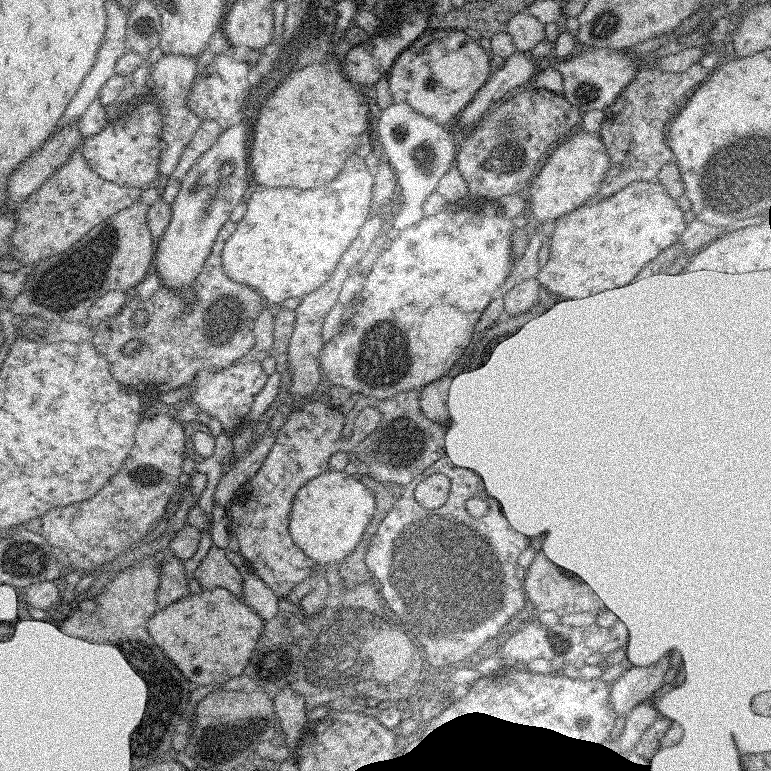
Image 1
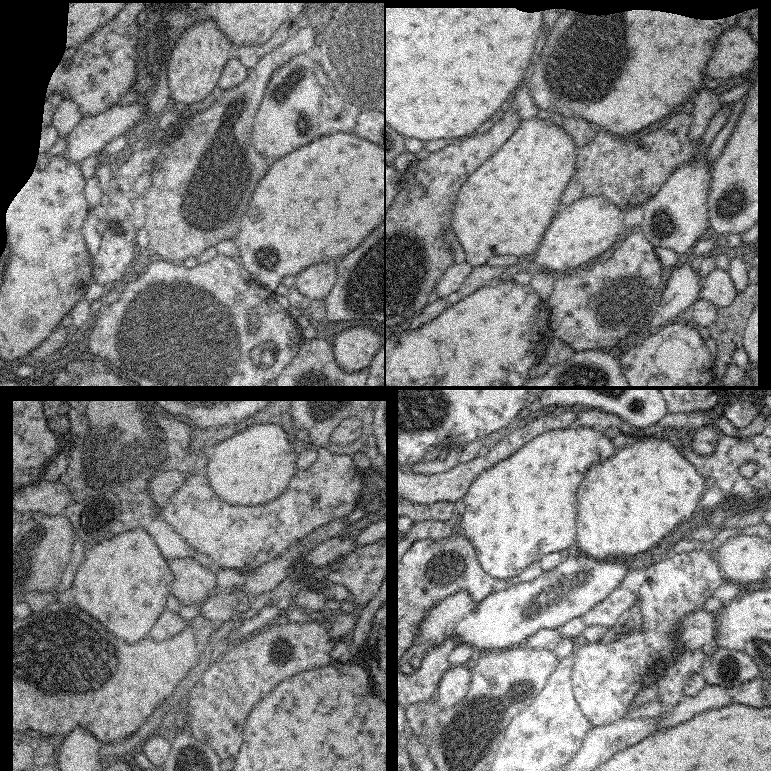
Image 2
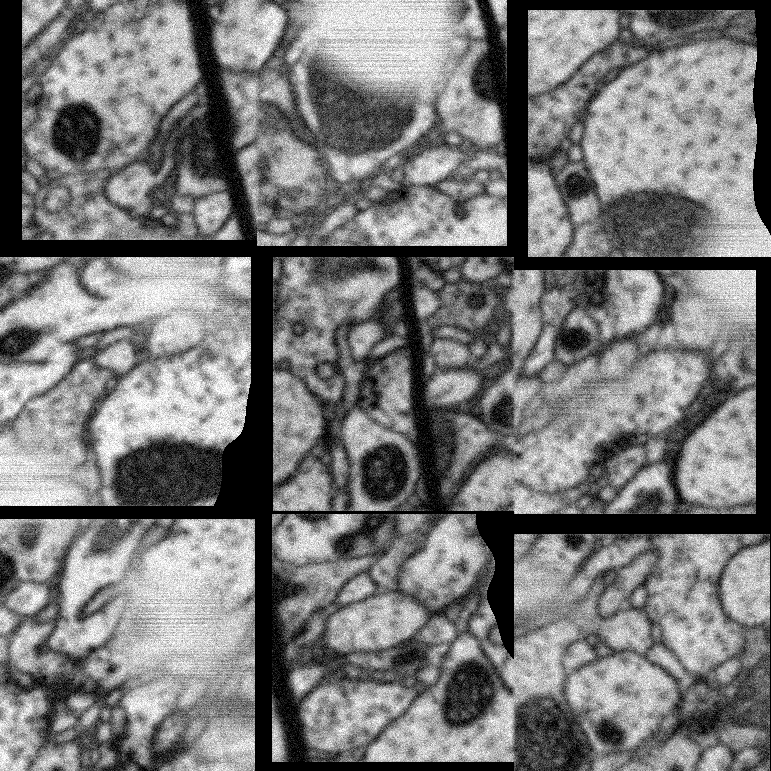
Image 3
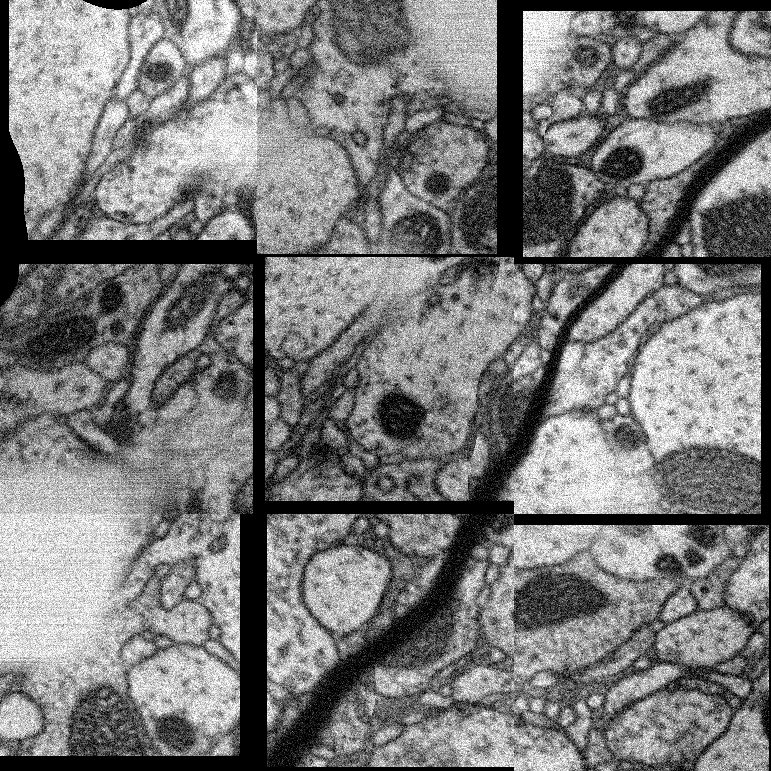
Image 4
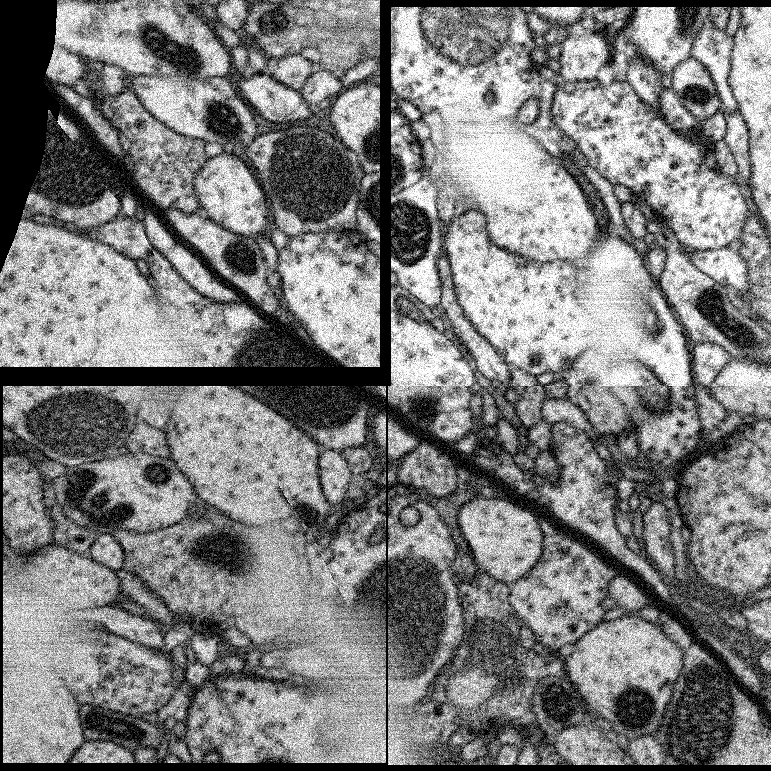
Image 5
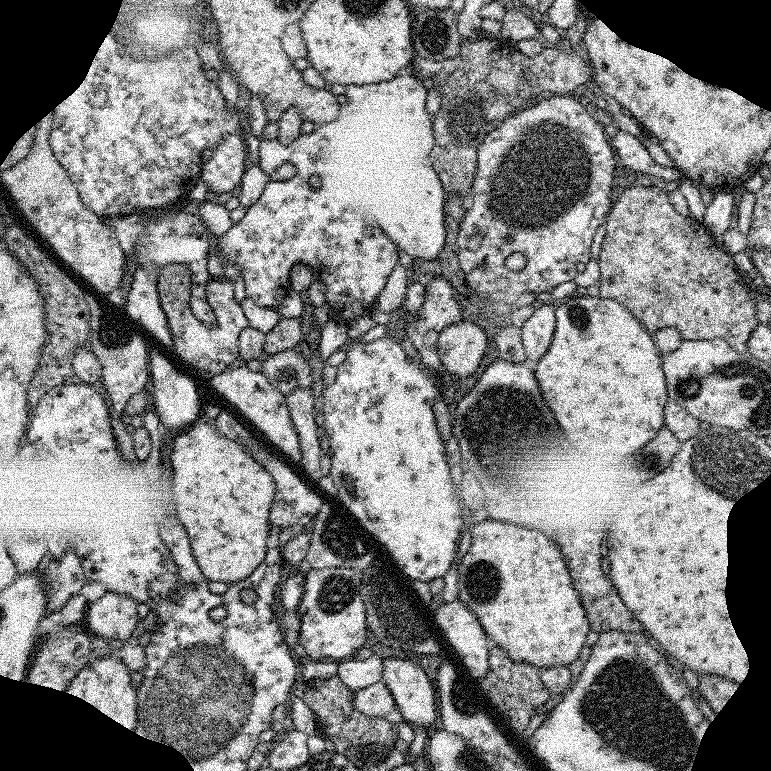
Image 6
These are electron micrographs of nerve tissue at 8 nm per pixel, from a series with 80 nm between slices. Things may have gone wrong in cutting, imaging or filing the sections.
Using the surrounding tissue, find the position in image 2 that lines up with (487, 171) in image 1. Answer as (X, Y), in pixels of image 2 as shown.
(574, 320)

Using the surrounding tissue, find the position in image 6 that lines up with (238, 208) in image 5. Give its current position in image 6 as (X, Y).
(459, 627)

